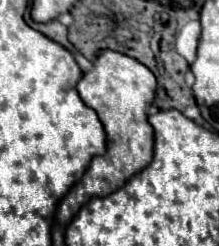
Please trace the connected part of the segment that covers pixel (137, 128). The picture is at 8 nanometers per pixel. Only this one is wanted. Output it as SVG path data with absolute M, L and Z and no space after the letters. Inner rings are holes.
M100 50L92 62L92 70L84 72L76 84L80 98L94 108L106 132L106 154L92 158L88 170L82 176L82 184L88 196L104 198L120 188L122 184L140 172L152 160L154 130L148 124L148 106L156 94L156 76L148 66L132 56L114 50Z

